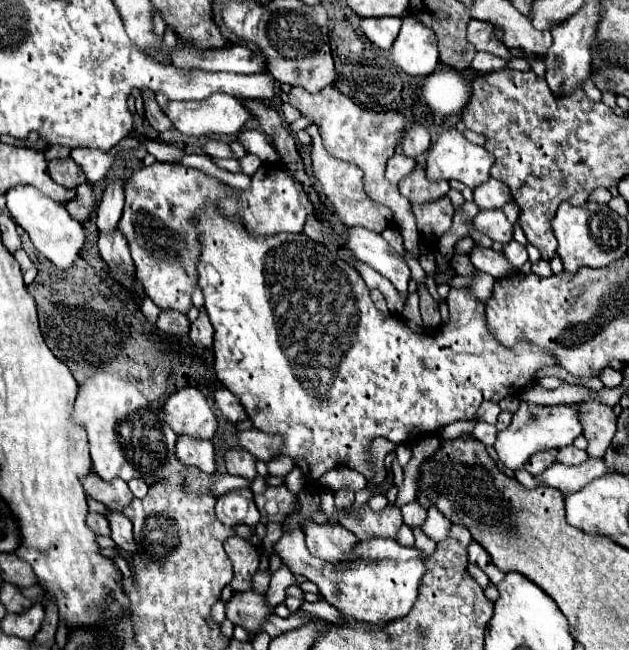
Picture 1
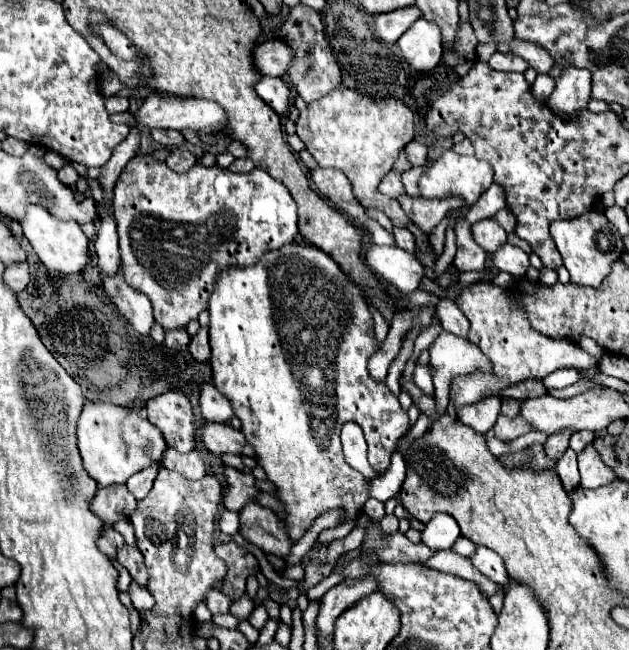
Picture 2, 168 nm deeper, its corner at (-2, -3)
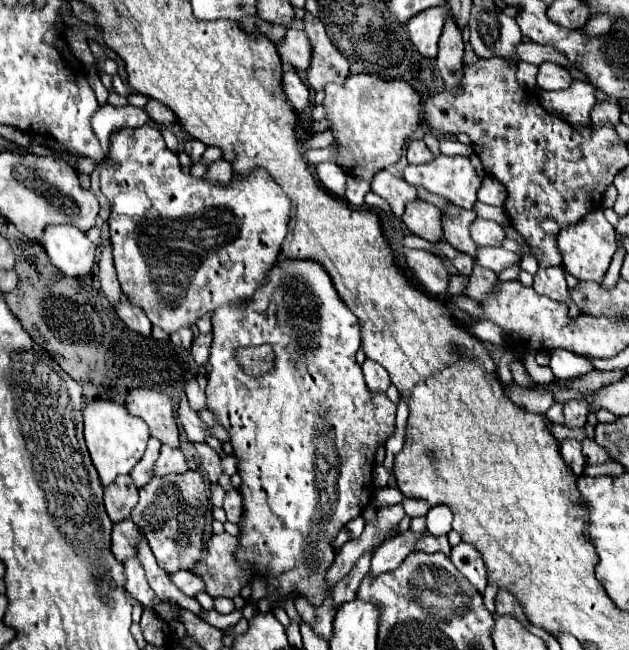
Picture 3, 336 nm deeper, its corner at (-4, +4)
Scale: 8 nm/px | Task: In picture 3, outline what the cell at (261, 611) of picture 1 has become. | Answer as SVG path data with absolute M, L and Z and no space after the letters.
M177 571L177 575L171 575L171 581L189 597L195 597L197 593L205 591L203 579L191 571Z

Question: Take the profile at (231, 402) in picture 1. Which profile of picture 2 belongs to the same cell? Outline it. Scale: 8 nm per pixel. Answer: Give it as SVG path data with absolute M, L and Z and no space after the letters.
M211 384L201 386L199 410L201 410L201 416L209 422L225 422L233 416L233 408L229 406L227 398L223 398Z

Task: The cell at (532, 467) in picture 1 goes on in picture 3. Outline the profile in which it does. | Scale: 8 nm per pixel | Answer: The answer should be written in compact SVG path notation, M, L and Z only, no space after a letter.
M571 399L563 403L565 407L565 427L569 429L579 429L587 423L587 413L589 413L589 403L585 403L585 399Z

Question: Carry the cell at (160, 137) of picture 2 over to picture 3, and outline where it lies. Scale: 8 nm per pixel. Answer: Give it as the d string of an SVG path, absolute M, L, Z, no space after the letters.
M187 139L187 141L185 141L185 151L191 155L191 159L193 159L193 163L195 163L195 161L199 161L199 157L203 155L205 145L203 145L201 141L197 141L197 139Z

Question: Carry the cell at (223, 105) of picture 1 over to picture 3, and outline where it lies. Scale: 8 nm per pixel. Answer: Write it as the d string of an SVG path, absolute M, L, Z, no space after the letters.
M107 103L105 107L99 107L99 111L97 111L97 115L93 115L91 123L93 123L93 131L101 139L101 145L107 147L107 139L113 131L125 129L125 127L141 127L147 121L149 121L149 115L141 107L133 107L133 105L113 107Z

